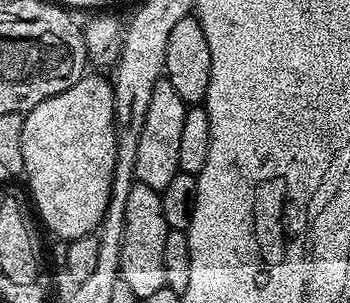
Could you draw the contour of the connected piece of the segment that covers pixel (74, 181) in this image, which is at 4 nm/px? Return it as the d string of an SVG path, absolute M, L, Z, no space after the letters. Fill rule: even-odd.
M86 75L67 91L43 99L39 107L25 114L23 123L24 176L29 177L29 189L37 204L41 221L54 233L53 237L65 242L96 234L107 211L111 195L111 175L115 171L115 95L113 82L108 76Z

